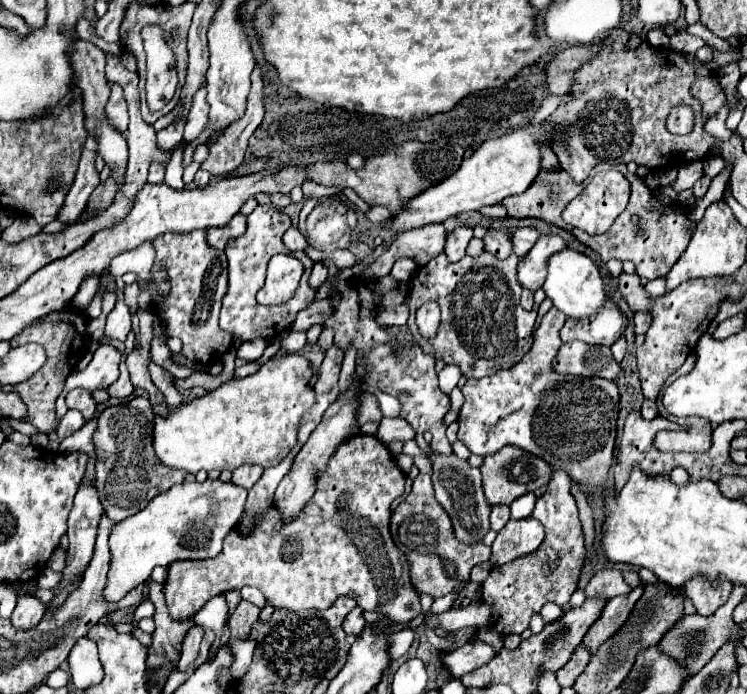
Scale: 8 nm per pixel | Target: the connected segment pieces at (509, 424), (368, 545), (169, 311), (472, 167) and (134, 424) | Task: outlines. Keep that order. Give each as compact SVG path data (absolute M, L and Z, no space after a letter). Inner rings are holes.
M551 308L537 332L531 352L525 354L521 364L515 364L513 368L505 372L497 372L493 376L475 380L469 378L465 382L463 396L463 408L459 412L459 440L479 456L493 454L501 450L507 444L519 446L539 458L543 458L551 468L565 470L575 482L579 482L583 488L587 486L601 486L607 478L609 468L613 466L613 448L615 448L615 424L617 424L617 412L619 412L619 390L615 382L603 380L603 378L579 378L579 376L561 376L553 370L553 358L561 346L559 330L565 324L565 314L557 308Z
M353 436L341 442L337 452L329 458L325 472L319 474L313 498L297 518L283 522L281 512L269 506L247 536L233 528L225 536L219 556L201 562L173 562L167 568L169 574L163 592L171 618L193 618L213 596L243 586L255 586L273 608L295 612L311 608L325 610L333 606L339 596L349 596L363 610L381 612L401 624L423 616L429 628L435 630L441 626L445 632L485 626L489 622L489 610L481 602L459 606L441 616L421 610L417 590L409 578L409 564L399 548L395 548L389 534L389 506L403 494L403 486L403 472L375 436ZM329 492L347 492L347 506L337 510L337 498Z
M193 230L193 232L185 232L185 234L165 232L159 238L155 238L153 244L157 250L153 272L157 270L157 264L165 264L165 268L169 272L169 282L171 282L169 300L165 300L165 304L161 304L161 316L165 316L165 320L169 324L169 336L181 338L183 356L193 362L209 364L209 362L219 360L221 354L231 348L231 340L233 340L233 336L229 336L229 332L219 328L221 300L227 294L227 258L225 258L225 254L221 250L209 248L209 244L205 244L205 230Z
M545 120L539 126L521 128L513 134L505 134L495 140L483 142L469 158L465 158L453 176L445 178L441 184L435 184L409 200L389 222L385 222L385 228L393 230L395 234L401 234L405 230L415 230L427 224L439 224L445 222L451 216L457 216L461 212L479 210L483 206L497 204L499 200L521 194L529 184L535 180L537 172L541 170L539 164L539 144L537 140L543 140L551 146L551 124Z
M139 396L131 402L105 408L99 414L99 428L95 432L95 452L97 452L97 492L105 514L113 522L121 522L137 512L141 512L149 500L157 494L181 484L187 472L177 468L161 468L153 456L153 410L147 398Z

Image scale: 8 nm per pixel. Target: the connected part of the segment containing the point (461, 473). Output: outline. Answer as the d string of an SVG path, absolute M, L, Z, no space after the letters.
M431 450L431 458L433 458L435 498L449 514L449 518L453 522L455 538L467 546L479 544L489 530L489 512L491 512L489 504L485 504L479 468L469 466L467 460L461 460L457 456L439 456L435 450Z

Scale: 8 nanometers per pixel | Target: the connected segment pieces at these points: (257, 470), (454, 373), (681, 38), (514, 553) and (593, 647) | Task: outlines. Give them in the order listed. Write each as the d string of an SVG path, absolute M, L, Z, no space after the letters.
M243 464L241 468L237 468L233 472L233 484L237 486L243 486L243 488L251 488L263 474L263 468L257 466L257 464Z
M445 366L445 368L439 372L439 388L441 388L445 394L449 394L449 392L457 386L459 378L461 378L459 366Z
M686 31L677 32L670 38L670 47L678 52L689 52L696 54L696 52L705 45L708 44L701 38L692 36Z
M535 518L509 520L493 542L493 554L489 562L493 566L501 566L515 558L533 554L539 550L543 540L545 540L545 530L541 522L537 522Z
M639 586L629 596L617 596L607 602L601 618L589 628L587 636L583 638L583 646L589 650L589 654L597 654L599 646L621 630L621 626L627 622L633 606L641 598L641 594L643 594L643 588Z

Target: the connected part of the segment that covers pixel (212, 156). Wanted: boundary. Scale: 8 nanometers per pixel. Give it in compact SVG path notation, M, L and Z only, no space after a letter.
M255 68L253 76L251 76L251 92L247 97L245 116L237 124L233 124L233 128L229 128L229 132L223 132L213 144L209 144L209 156L201 164L201 168L211 172L213 176L223 176L223 174L233 172L243 162L247 142L249 142L249 138L251 138L257 126L261 124L261 120L263 120L263 80L261 80L261 70Z

